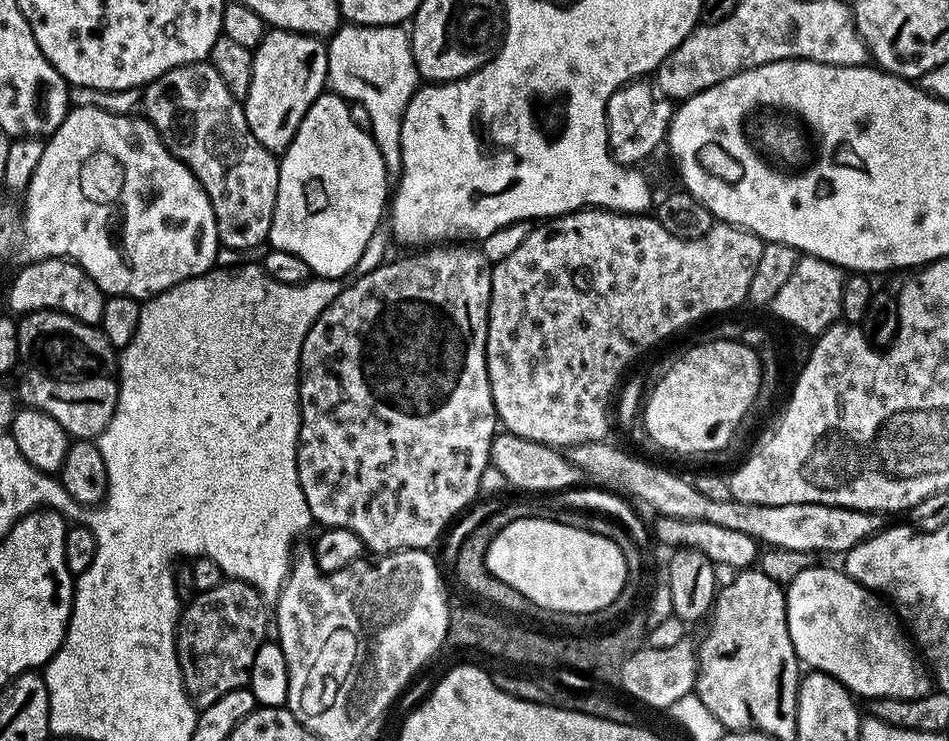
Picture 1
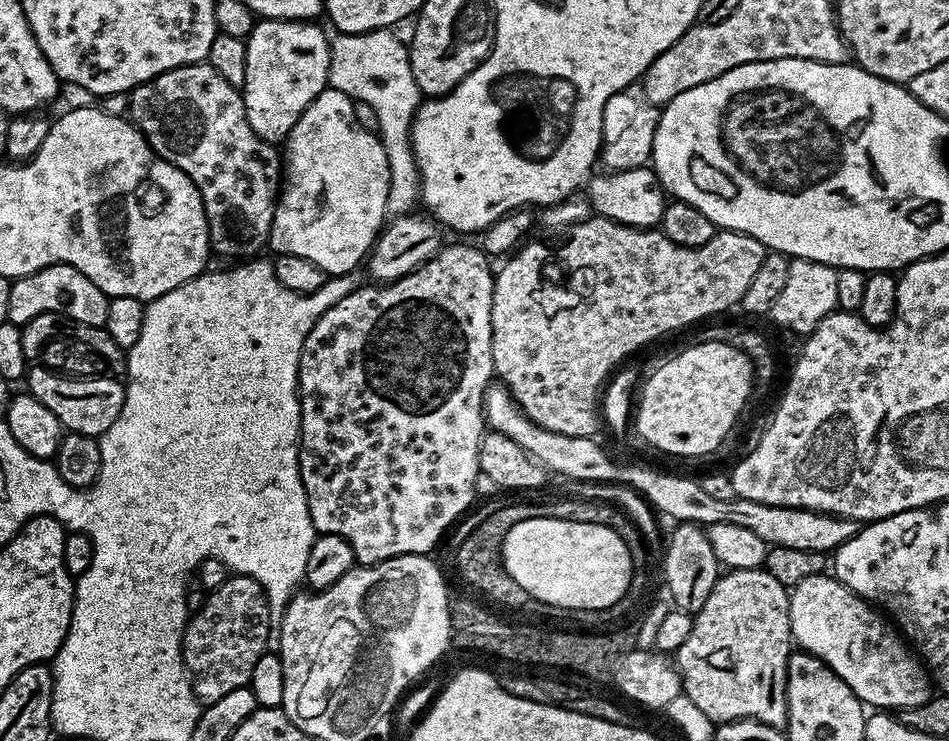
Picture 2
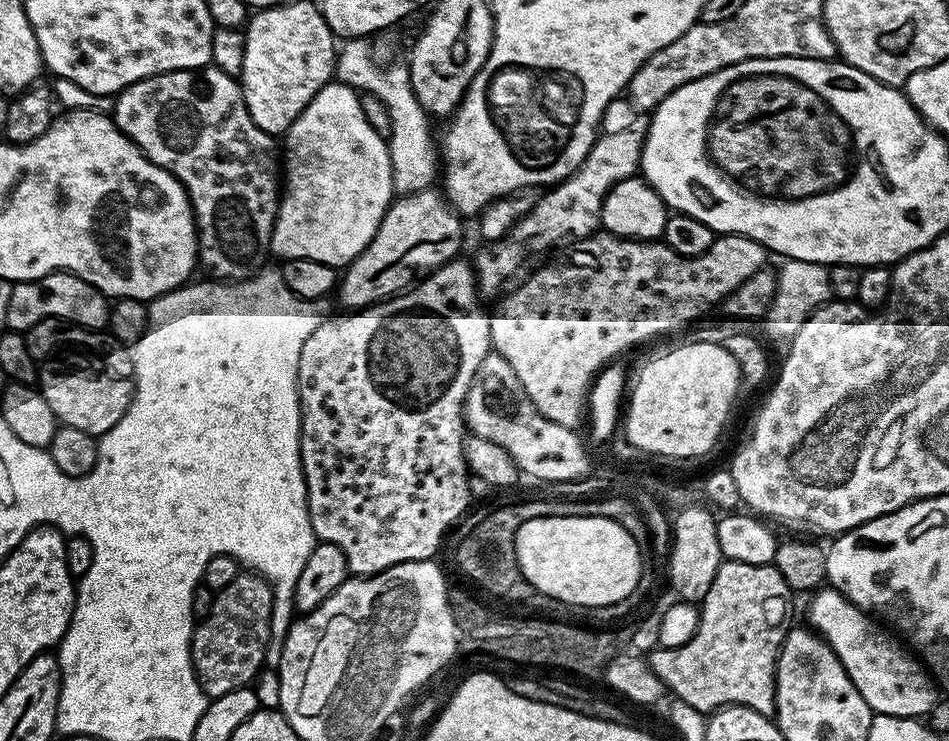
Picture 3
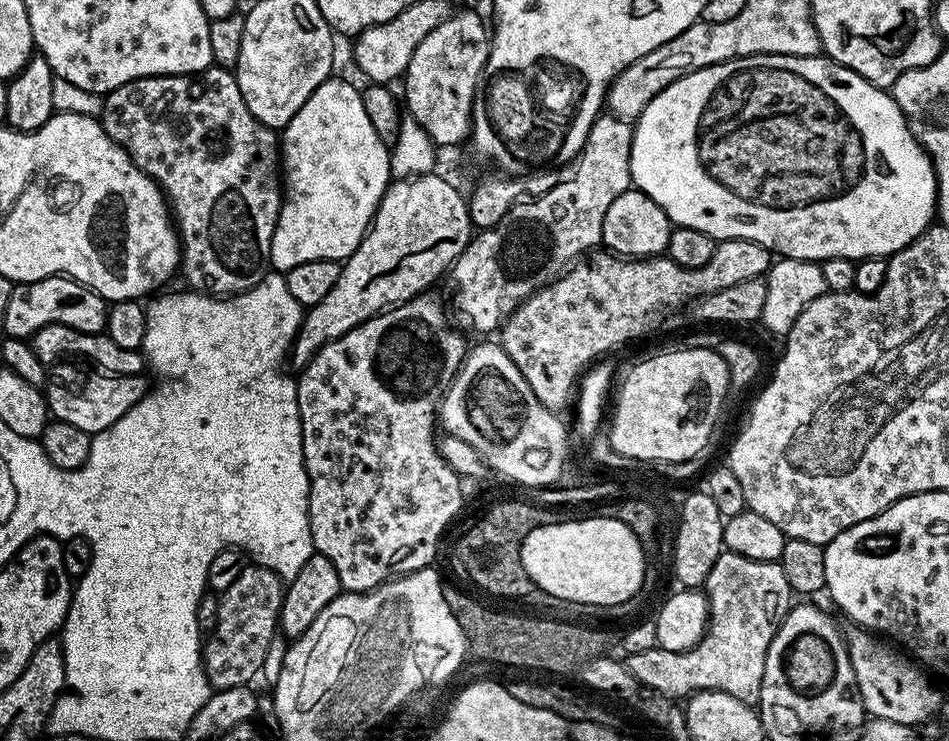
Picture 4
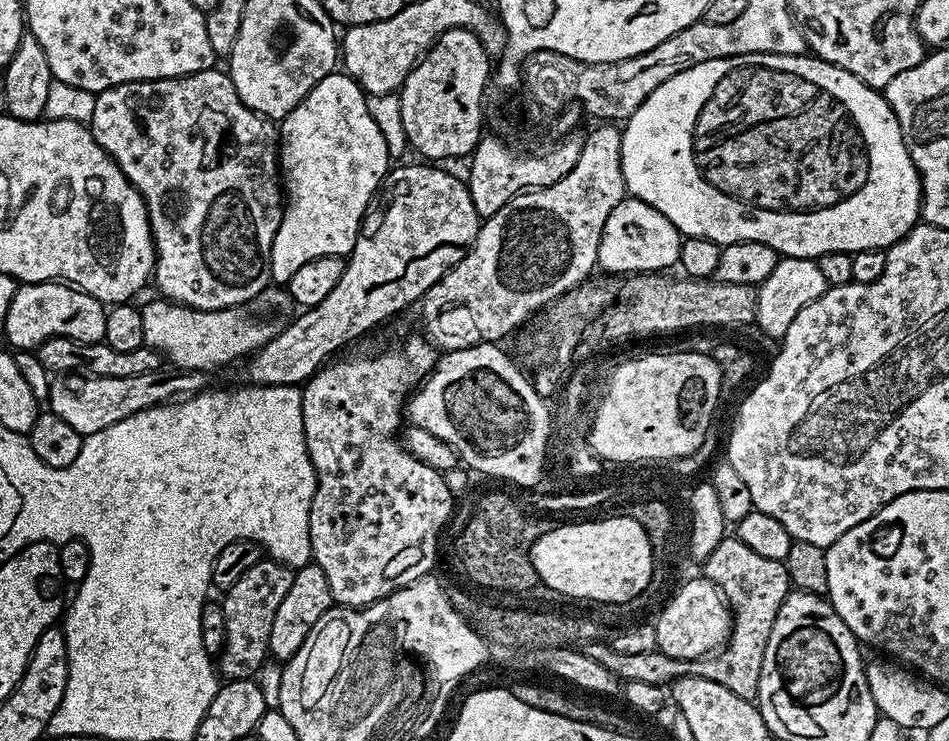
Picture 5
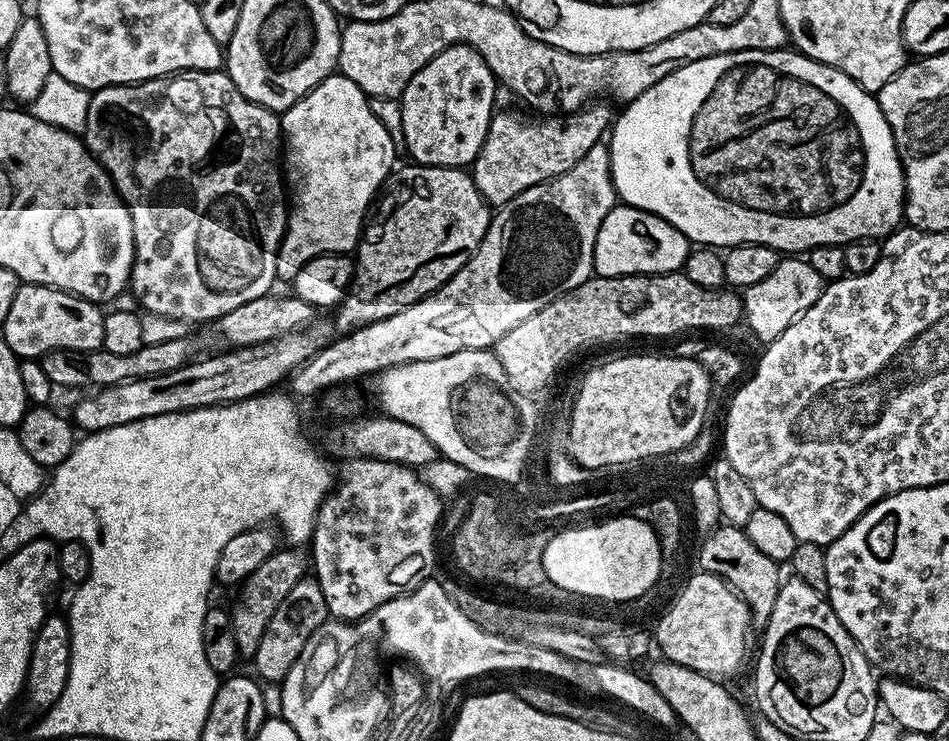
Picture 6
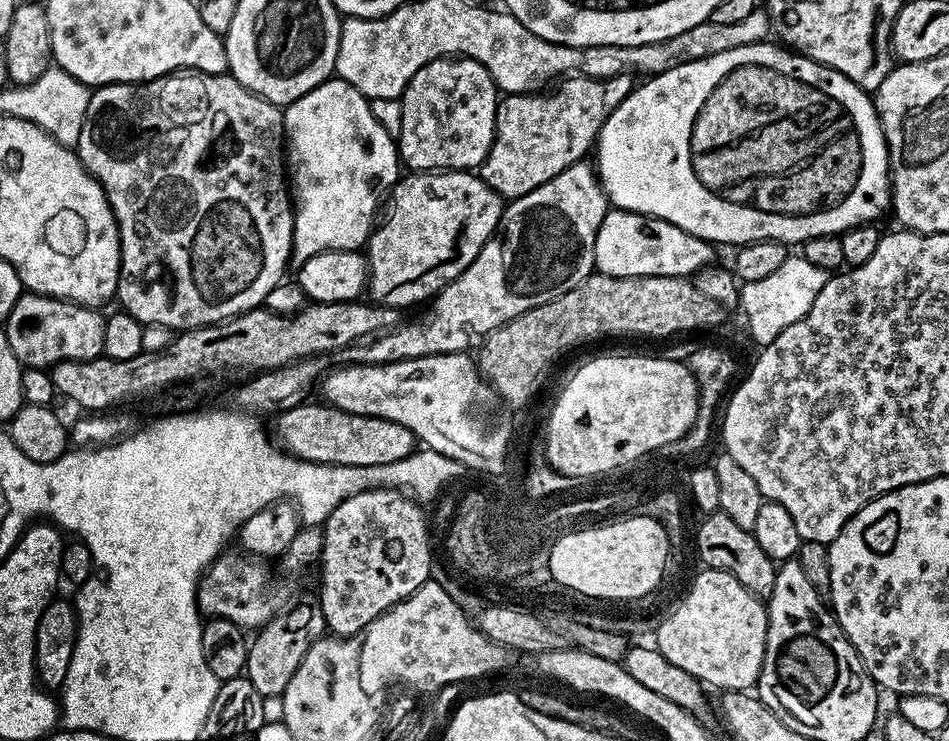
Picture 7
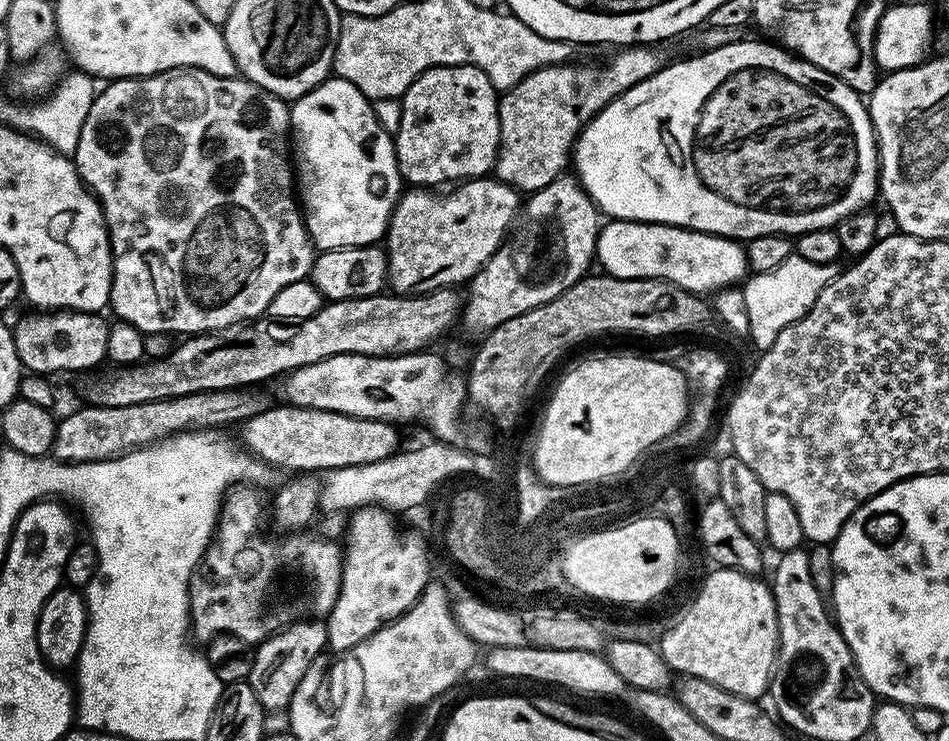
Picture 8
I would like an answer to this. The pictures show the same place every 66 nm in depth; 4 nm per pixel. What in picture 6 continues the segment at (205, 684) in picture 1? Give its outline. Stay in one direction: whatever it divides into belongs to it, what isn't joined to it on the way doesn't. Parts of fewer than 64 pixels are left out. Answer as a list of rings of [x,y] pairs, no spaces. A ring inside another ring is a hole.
[[[284,546],[270,554],[268,558],[256,570],[239,585],[240,601],[231,605],[232,625],[234,626],[234,638],[238,638],[238,650],[241,657],[255,657],[258,650],[258,642],[262,642],[262,634],[266,634],[266,625],[270,618],[274,618],[274,610],[290,594],[294,586],[298,586],[300,580],[305,579],[310,568],[310,556],[303,547]]]

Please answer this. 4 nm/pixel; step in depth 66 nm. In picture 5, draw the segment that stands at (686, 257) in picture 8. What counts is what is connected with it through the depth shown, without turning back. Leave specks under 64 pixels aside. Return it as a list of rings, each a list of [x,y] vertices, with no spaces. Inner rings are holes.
[[[626,198],[610,210],[606,226],[602,226],[602,238],[598,246],[597,265],[608,272],[624,274],[660,274],[663,268],[679,261],[682,234],[654,206],[635,198]]]

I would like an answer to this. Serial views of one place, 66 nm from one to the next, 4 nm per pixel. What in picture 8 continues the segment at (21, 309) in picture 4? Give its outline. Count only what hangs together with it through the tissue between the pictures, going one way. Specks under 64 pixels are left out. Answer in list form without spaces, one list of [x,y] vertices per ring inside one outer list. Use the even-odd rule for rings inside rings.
[[[32,310],[29,316],[14,324],[12,337],[18,350],[21,365],[32,374],[53,374],[52,372],[84,372],[87,368],[99,369],[106,360],[106,334],[109,321],[95,312],[69,312],[67,310]]]

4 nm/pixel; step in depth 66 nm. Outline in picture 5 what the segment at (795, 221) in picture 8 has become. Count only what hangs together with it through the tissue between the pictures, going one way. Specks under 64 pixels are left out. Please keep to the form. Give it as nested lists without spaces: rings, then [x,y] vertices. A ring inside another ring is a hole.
[[[765,52],[762,54],[742,54],[741,56],[731,56],[730,58],[718,58],[710,62],[702,62],[698,66],[690,66],[686,70],[674,74],[674,78],[666,78],[666,82],[662,82],[662,86],[658,86],[658,90],[654,90],[654,94],[650,94],[650,98],[646,98],[646,102],[642,102],[642,106],[638,106],[638,110],[634,110],[632,117],[623,125],[622,174],[624,175],[625,189],[635,199],[654,206],[654,210],[658,210],[666,218],[670,218],[672,225],[685,237],[703,237],[705,240],[712,240],[713,243],[719,246],[737,244],[739,240],[753,240],[754,242],[762,242],[766,246],[770,246],[784,258],[793,256],[803,260],[816,260],[817,257],[830,254],[831,252],[855,254],[876,249],[887,250],[899,242],[911,228],[915,228],[921,219],[920,175],[910,158],[910,154],[906,150],[906,142],[902,138],[902,130],[898,126],[898,118],[893,114],[892,107],[877,89],[870,87],[869,84],[863,84],[854,74],[850,74],[846,70],[842,70],[838,66],[820,59],[815,54],[805,54],[802,56],[783,56],[782,54],[766,54]]]

